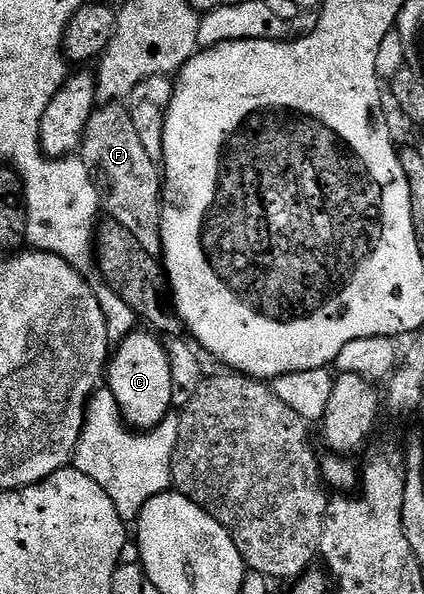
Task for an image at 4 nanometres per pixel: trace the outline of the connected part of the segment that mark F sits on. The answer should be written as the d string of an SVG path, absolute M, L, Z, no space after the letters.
M109 101L98 106L87 121L85 139L79 148L79 157L87 165L98 191L101 192L101 205L108 218L119 221L133 236L139 240L139 245L147 249L147 253L155 256L161 254L161 184L163 171L158 160L147 157L147 149L137 134L135 125L131 125L129 108L124 102Z

